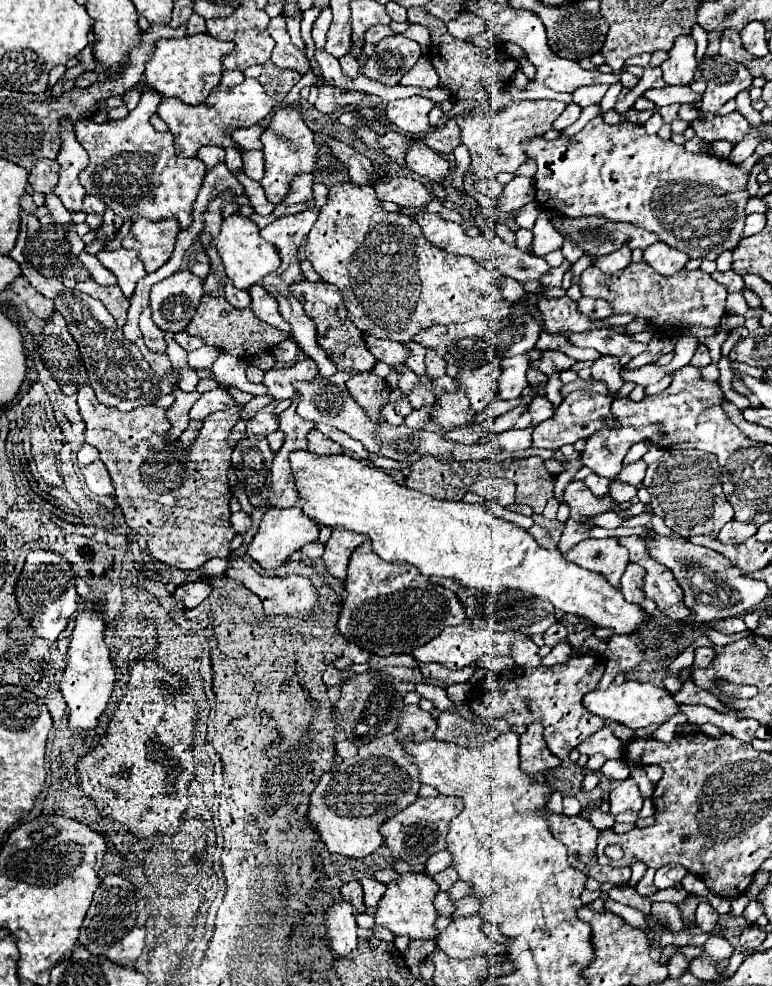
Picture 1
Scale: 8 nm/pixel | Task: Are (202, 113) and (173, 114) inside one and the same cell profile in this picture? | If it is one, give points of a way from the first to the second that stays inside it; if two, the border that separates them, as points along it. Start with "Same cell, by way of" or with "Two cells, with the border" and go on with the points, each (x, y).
Same cell, by way of (188, 113)

